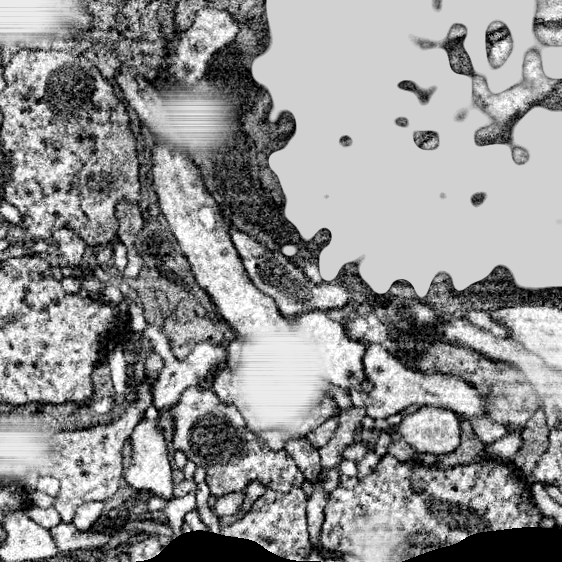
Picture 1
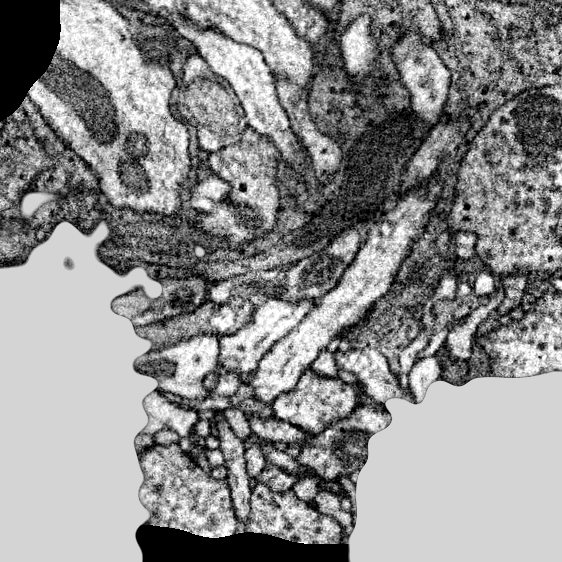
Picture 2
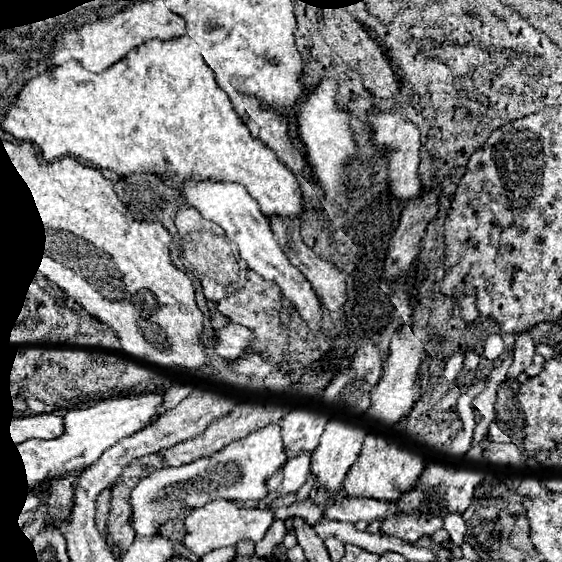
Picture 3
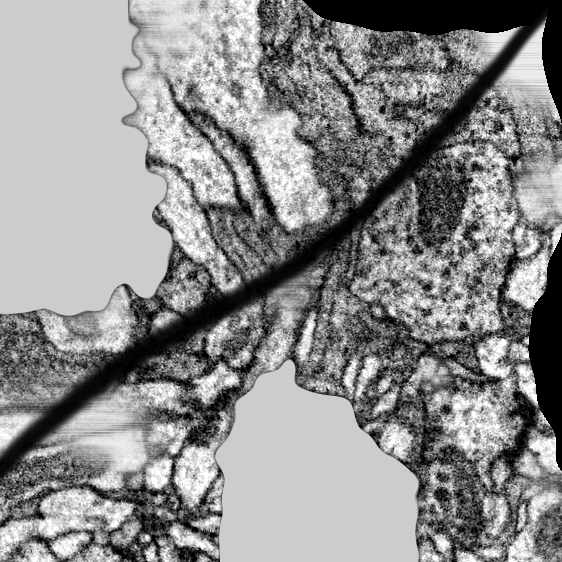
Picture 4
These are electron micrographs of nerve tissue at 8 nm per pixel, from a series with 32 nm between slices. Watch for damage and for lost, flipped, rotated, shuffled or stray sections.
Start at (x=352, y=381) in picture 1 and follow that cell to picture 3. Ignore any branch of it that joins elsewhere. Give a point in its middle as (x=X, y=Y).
(x=302, y=430)

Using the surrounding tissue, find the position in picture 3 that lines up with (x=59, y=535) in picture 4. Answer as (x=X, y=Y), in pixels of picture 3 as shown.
(x=206, y=551)

